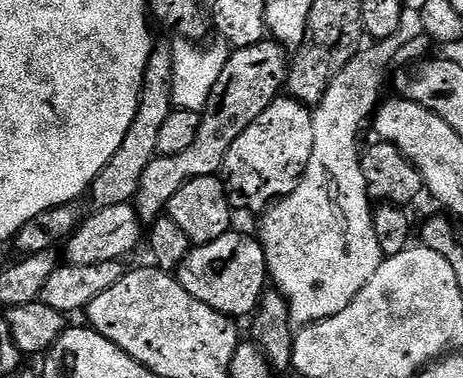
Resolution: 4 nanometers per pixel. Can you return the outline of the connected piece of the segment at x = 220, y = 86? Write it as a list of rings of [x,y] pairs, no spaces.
[[[272,39],[255,43],[251,47],[233,49],[227,63],[223,67],[223,75],[211,87],[211,95],[207,99],[201,113],[199,135],[195,135],[195,143],[182,151],[180,155],[160,155],[143,171],[143,179],[139,179],[139,191],[132,199],[132,206],[137,210],[142,222],[152,223],[166,212],[171,195],[196,177],[216,177],[221,172],[221,164],[231,148],[231,143],[243,135],[243,131],[271,103],[282,96],[289,76],[289,61],[286,50]]]

